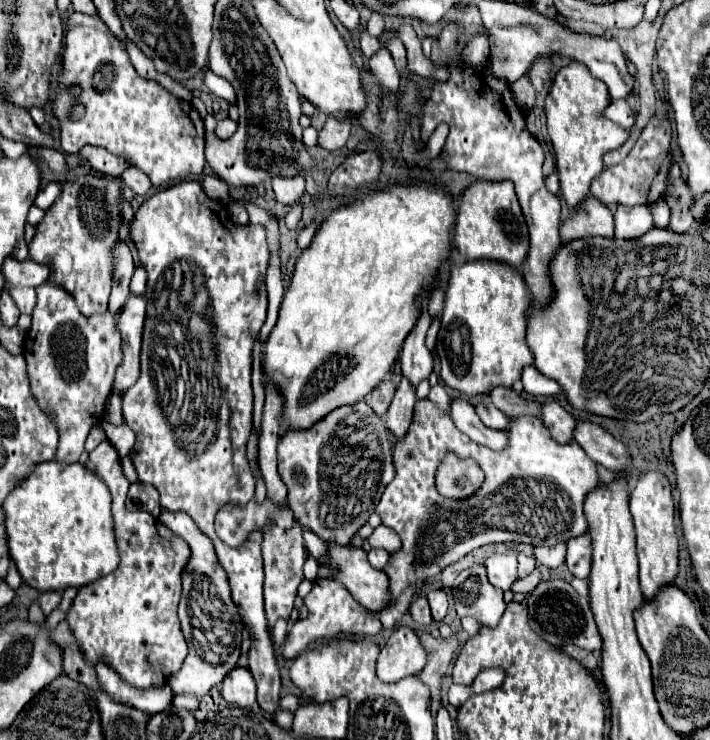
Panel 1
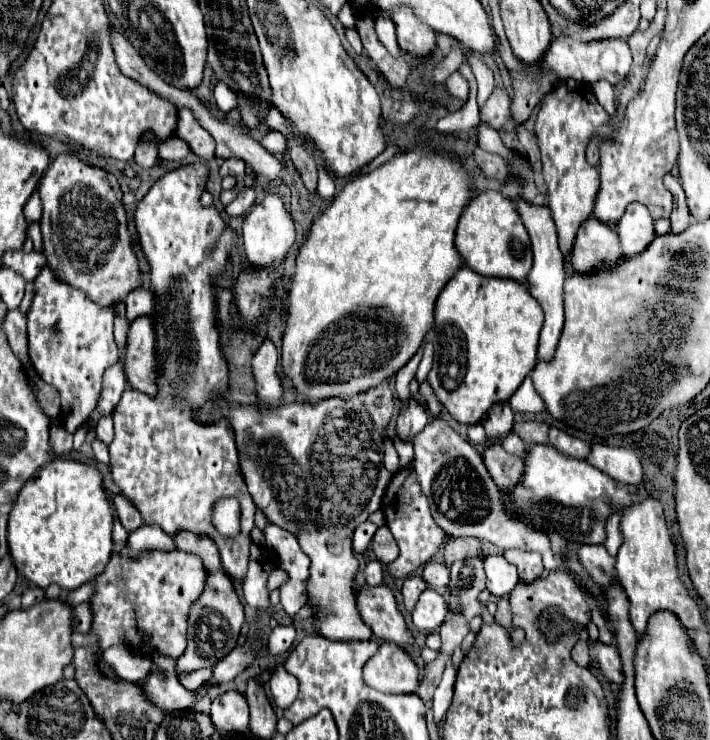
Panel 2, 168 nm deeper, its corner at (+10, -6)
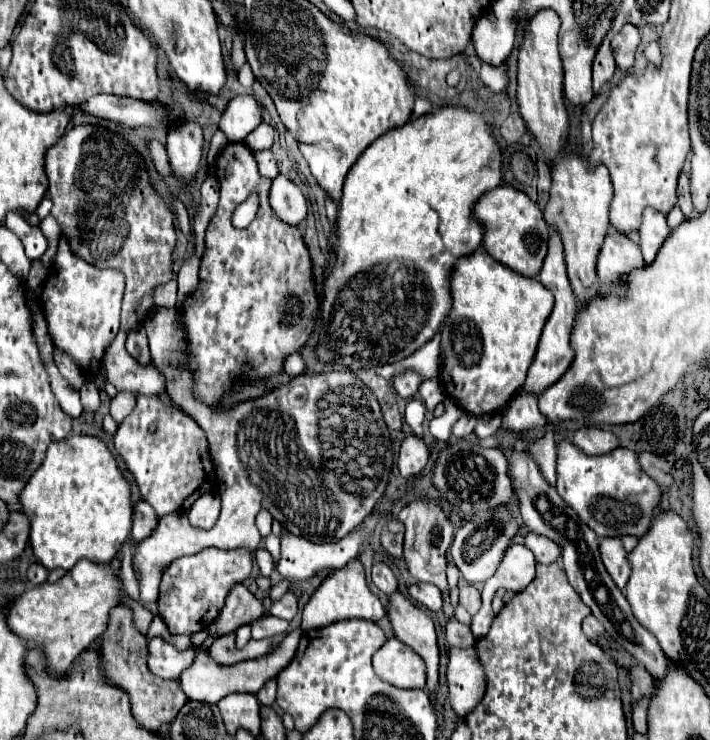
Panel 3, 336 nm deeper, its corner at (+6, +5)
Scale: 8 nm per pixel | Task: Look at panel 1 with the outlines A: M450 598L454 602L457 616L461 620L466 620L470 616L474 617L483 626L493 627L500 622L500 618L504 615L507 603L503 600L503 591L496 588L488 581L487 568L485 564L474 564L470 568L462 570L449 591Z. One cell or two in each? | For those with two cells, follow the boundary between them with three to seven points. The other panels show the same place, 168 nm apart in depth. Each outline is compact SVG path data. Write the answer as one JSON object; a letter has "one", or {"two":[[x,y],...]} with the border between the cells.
{"A":"one"}

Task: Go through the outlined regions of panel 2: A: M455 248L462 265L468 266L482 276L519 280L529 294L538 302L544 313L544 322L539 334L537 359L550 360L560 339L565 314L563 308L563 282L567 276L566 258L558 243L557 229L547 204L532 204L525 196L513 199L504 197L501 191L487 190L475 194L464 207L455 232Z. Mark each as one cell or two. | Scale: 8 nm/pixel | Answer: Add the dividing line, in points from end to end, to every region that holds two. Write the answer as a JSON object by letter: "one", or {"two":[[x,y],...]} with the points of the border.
{"A":{"two":[[511,199],[526,230],[532,252],[530,269],[521,281]]}}

